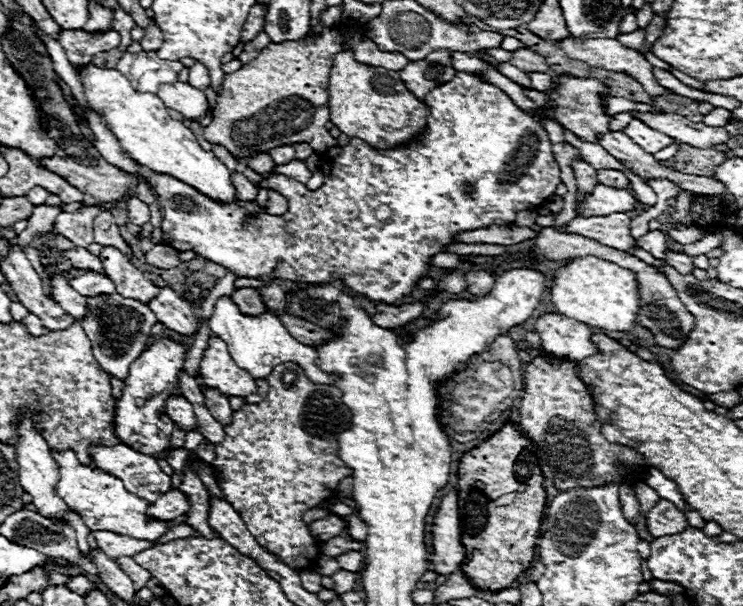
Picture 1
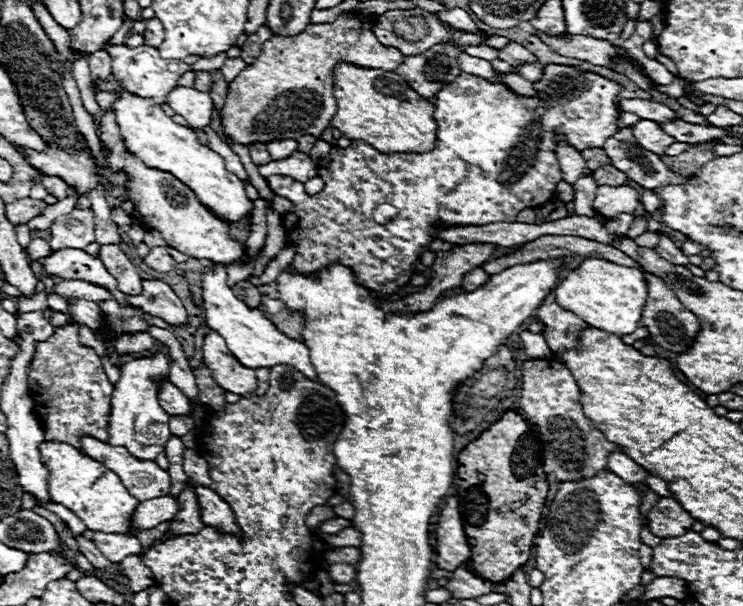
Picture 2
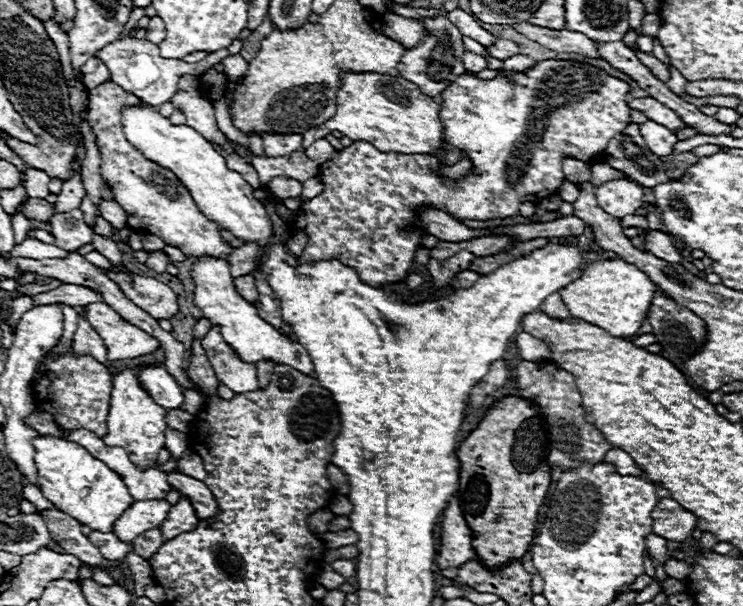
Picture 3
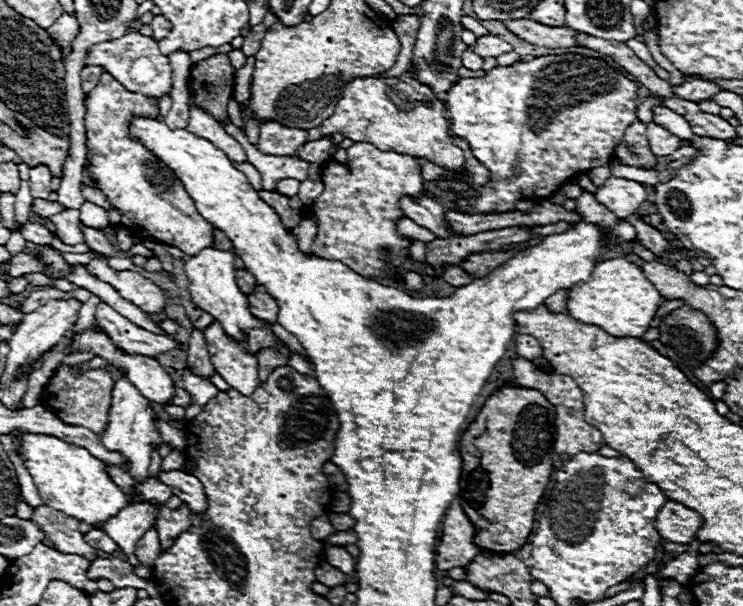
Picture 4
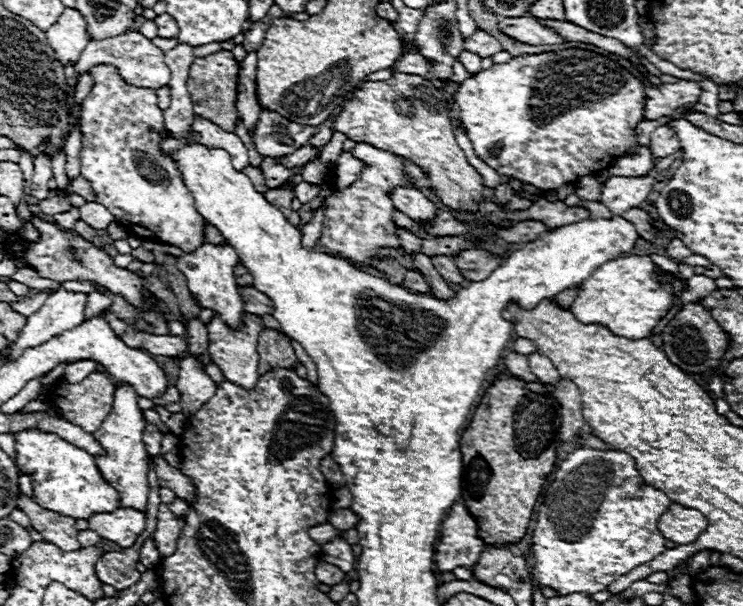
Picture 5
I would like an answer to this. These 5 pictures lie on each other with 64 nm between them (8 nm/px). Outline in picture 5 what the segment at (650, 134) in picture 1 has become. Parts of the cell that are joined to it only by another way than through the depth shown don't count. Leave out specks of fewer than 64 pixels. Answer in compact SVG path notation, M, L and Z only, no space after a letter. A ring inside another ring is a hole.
M670 126L656 128L650 136L650 150L652 150L654 158L666 158L666 156L678 152L680 142L678 142L674 128L670 128Z

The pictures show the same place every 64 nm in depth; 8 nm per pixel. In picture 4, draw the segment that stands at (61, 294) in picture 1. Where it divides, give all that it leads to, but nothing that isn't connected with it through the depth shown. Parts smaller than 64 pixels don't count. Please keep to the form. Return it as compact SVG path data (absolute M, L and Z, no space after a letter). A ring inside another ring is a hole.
M100 304L96 308L96 324L106 330L106 334L124 350L124 352L138 352L146 356L156 356L170 352L178 348L180 344L172 336L160 336L152 334L130 320L126 320L122 314L118 314L112 306Z

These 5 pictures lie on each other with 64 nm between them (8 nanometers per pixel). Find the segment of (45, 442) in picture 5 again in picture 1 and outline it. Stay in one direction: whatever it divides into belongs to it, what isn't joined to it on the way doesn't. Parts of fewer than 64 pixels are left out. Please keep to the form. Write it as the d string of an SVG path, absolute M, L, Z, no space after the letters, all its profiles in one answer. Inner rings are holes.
M50 450L52 458L58 462L60 468L60 480L56 486L56 494L74 510L84 518L84 524L96 532L96 530L108 530L108 532L116 532L116 534L126 534L138 540L148 540L154 542L158 540L166 530L168 524L166 522L150 522L146 524L146 500L130 494L122 480L118 480L114 474L104 472L102 468L90 468L78 462L76 454L72 450Z

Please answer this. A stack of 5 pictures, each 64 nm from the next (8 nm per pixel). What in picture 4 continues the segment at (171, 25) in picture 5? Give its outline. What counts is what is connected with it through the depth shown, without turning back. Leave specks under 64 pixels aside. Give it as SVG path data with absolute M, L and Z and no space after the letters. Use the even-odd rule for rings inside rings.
M154 16L154 20L150 22L150 26L152 26L152 30L154 30L154 40L162 40L162 38L166 38L168 34L170 34L170 22L164 18L164 16Z

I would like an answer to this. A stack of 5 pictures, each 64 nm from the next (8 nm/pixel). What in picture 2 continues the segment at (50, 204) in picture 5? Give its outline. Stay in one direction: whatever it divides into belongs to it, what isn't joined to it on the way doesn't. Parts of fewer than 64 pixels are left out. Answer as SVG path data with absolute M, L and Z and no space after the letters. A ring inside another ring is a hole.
M24 198L12 204L6 204L6 218L12 224L20 224L20 222L30 222L32 218L36 218L42 210L46 208L44 200L32 200L32 198Z

